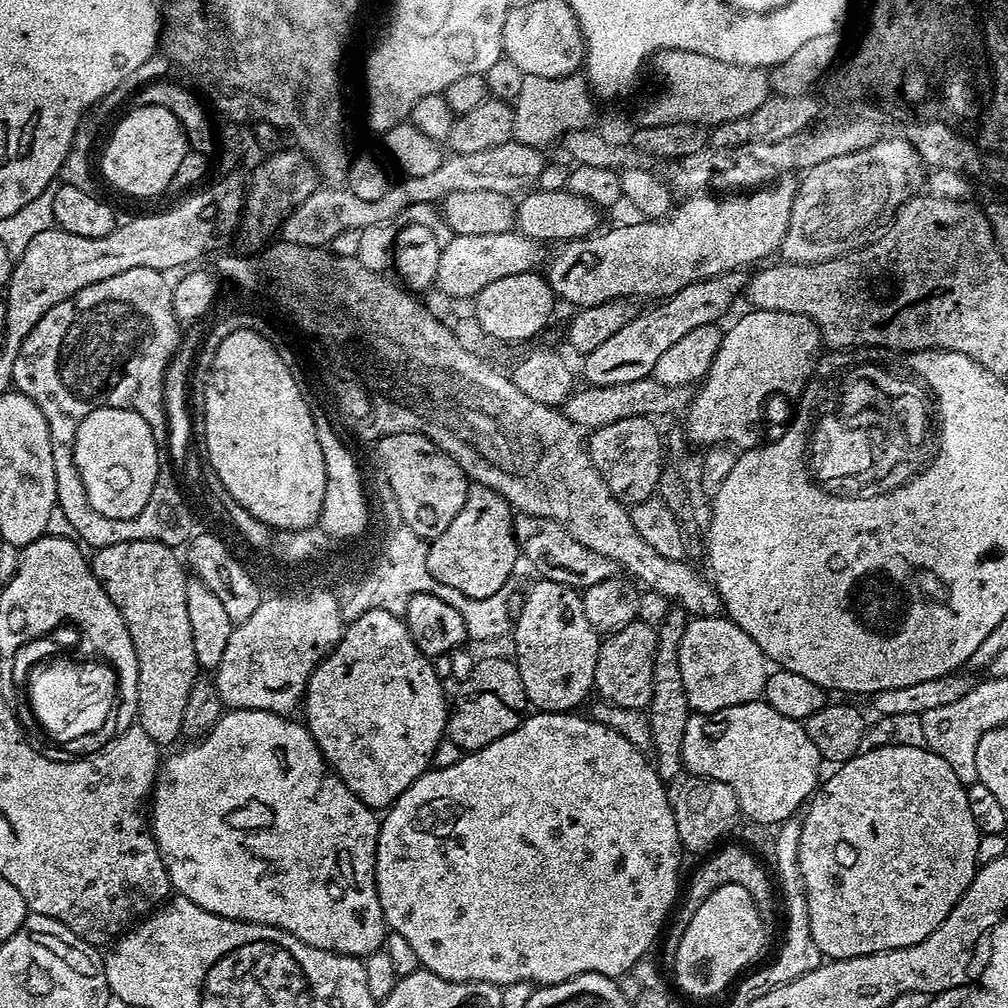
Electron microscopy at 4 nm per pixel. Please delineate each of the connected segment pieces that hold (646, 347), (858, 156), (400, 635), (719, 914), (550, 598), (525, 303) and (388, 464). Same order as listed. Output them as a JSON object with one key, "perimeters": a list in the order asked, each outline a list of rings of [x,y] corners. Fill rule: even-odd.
{"perimeters":[[[[734,269],[731,272],[724,272],[722,275],[711,276],[708,279],[700,279],[684,286],[682,290],[676,291],[674,295],[665,297],[662,301],[648,310],[639,311],[638,315],[624,324],[623,328],[616,331],[613,336],[600,344],[596,350],[583,357],[584,366],[582,368],[586,382],[593,386],[620,384],[622,382],[632,382],[632,380],[644,379],[651,375],[658,357],[667,349],[674,346],[679,338],[696,326],[715,324],[722,320],[722,316],[727,312],[736,296],[743,293],[747,285],[747,275],[741,269]]],[[[877,138],[862,150],[842,154],[842,158],[830,158],[830,162],[818,162],[818,166],[807,169],[803,176],[804,181],[796,188],[789,222],[778,249],[779,255],[784,255],[781,257],[789,264],[817,264],[861,247],[866,240],[864,235],[884,215],[887,217],[893,210],[901,208],[907,200],[921,191],[926,180],[926,166],[907,140]]],[[[370,610],[351,621],[335,650],[313,670],[302,701],[308,733],[328,761],[328,767],[369,808],[391,808],[417,778],[432,768],[434,754],[445,739],[450,715],[450,704],[444,701],[444,688],[440,684],[442,677],[436,673],[435,663],[418,650],[408,625],[397,613],[386,610]]],[[[718,886],[718,890],[714,890],[714,894],[706,898],[706,902],[697,904],[694,918],[690,918],[688,925],[679,933],[680,941],[676,944],[676,957],[672,960],[677,986],[688,996],[718,995],[745,969],[757,963],[755,960],[759,958],[760,951],[764,948],[764,931],[766,925],[759,917],[754,898],[745,887]]],[[[537,579],[537,584],[528,592],[524,605],[514,616],[514,636],[516,632],[516,669],[522,678],[522,686],[528,695],[528,703],[542,712],[572,712],[588,695],[593,695],[596,682],[598,654],[602,643],[601,633],[590,626],[586,618],[584,597],[577,589],[567,588],[553,580]]],[[[539,271],[498,278],[498,282],[490,282],[490,286],[479,292],[475,299],[475,323],[480,323],[481,330],[496,340],[528,340],[538,335],[547,326],[552,316],[552,307],[558,304],[552,287]]],[[[395,432],[379,437],[375,443],[380,468],[404,519],[401,520],[403,527],[414,530],[414,534],[425,542],[436,540],[438,534],[443,534],[446,526],[458,518],[458,512],[466,502],[470,478],[433,440],[417,432]]]]}

